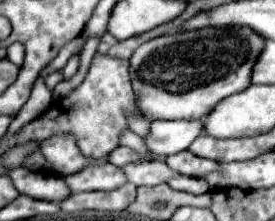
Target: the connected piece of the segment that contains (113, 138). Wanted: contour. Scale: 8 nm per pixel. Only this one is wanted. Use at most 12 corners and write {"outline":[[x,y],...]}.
{"outline":[[96,53],[82,85],[16,143],[74,135],[98,159],[134,107],[128,61]]}

